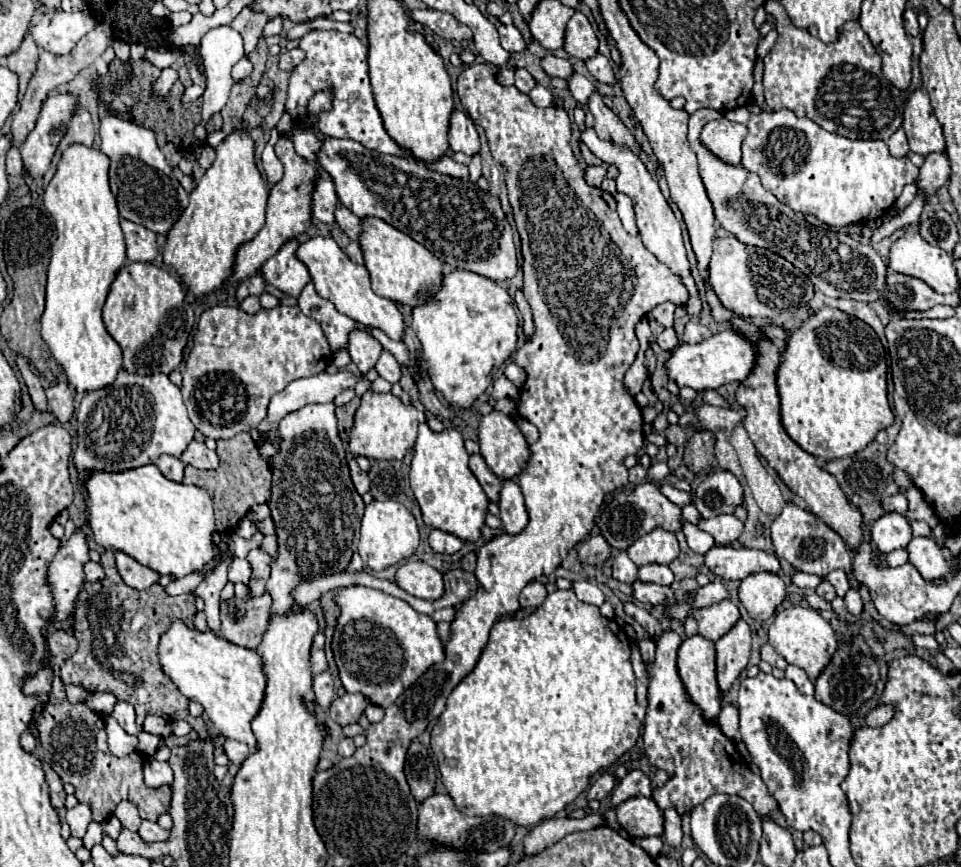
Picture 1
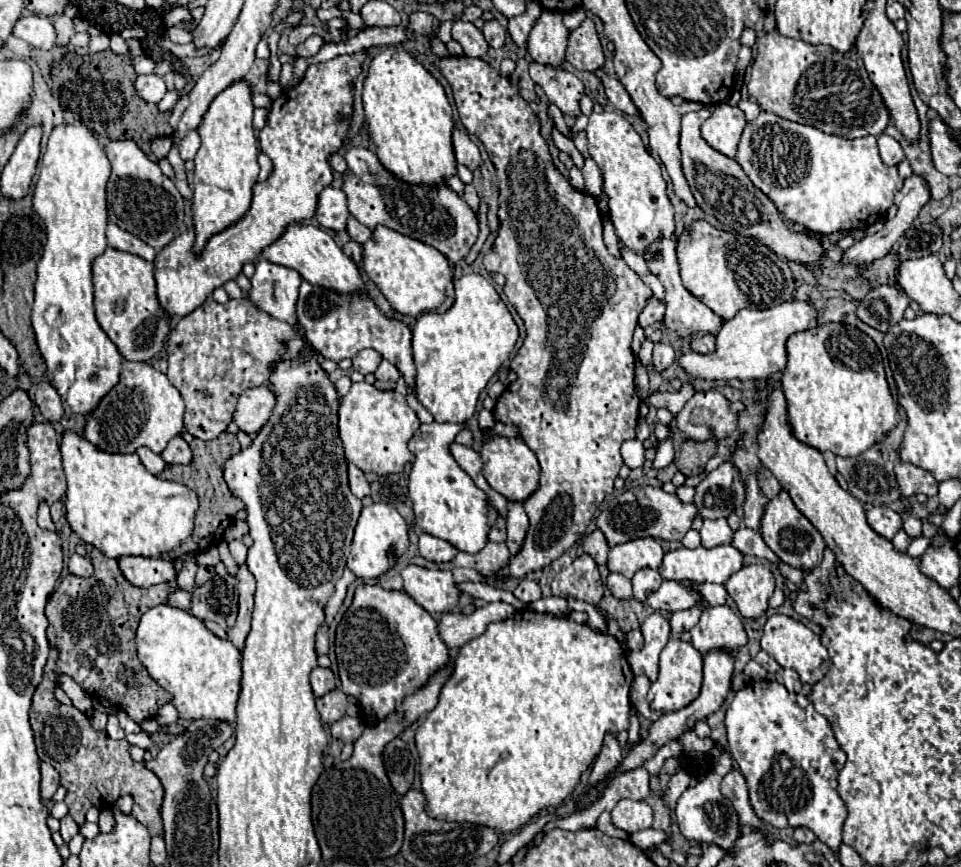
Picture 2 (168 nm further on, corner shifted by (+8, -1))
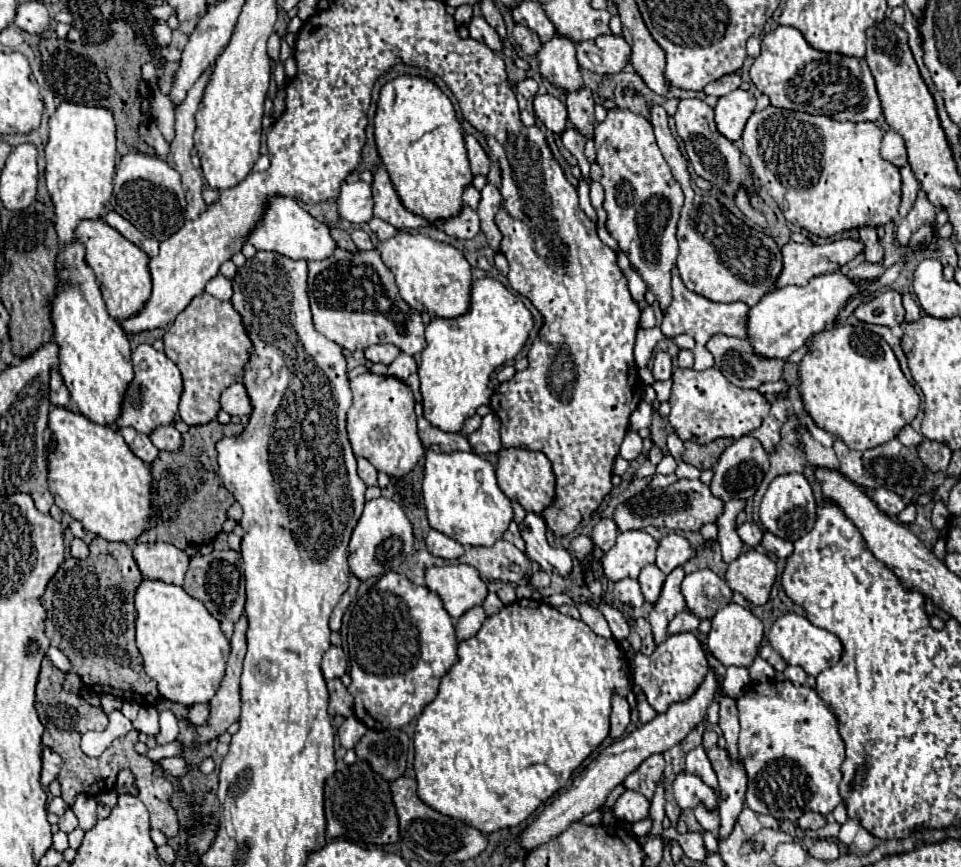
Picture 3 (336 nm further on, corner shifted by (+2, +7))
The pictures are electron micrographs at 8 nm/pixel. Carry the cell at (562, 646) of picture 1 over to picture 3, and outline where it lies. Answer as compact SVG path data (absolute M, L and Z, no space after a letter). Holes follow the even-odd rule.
M516 600L514 604L504 606L498 614L492 614L484 620L480 632L458 646L458 662L452 666L452 670L442 678L440 690L434 702L430 702L416 724L414 730L414 770L416 770L416 782L418 782L418 796L422 802L426 802L430 808L438 810L440 814L452 816L462 822L470 822L484 834L496 832L500 828L518 826L524 822L538 806L542 806L546 800L550 800L560 788L564 788L570 782L572 772L584 762L584 758L590 756L594 748L602 744L602 740L610 732L610 712L612 712L612 696L628 696L628 690L632 688L632 668L630 660L626 658L624 648L614 638L602 638L594 634L582 620L574 620L570 616L560 614L554 606L548 606L542 600Z

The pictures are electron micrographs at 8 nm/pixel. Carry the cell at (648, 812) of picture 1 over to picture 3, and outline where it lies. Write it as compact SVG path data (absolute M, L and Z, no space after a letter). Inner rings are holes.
M626 790L614 804L614 816L624 822L644 820L648 818L648 812L650 812L650 802L634 790Z

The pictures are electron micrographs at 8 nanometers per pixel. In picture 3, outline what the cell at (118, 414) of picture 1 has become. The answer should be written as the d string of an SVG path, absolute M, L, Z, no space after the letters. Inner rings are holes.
M140 344L132 352L132 362L134 362L134 380L128 384L128 388L124 392L122 414L114 422L114 426L116 428L130 426L130 428L136 428L144 434L152 434L156 428L172 424L176 420L178 402L180 402L180 396L182 396L182 376L180 376L178 366L170 358L166 358L166 354L156 352L148 344ZM142 360L148 364L148 370L138 368L138 364Z

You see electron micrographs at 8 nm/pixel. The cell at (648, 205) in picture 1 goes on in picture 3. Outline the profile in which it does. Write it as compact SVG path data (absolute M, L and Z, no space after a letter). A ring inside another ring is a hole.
M678 268L672 270L672 302L666 308L662 332L672 338L678 334L688 334L696 342L708 342L714 334L726 334L726 336L738 336L742 338L742 322L746 322L746 310L748 306L744 302L732 302L732 304L716 304L684 286L680 280Z

